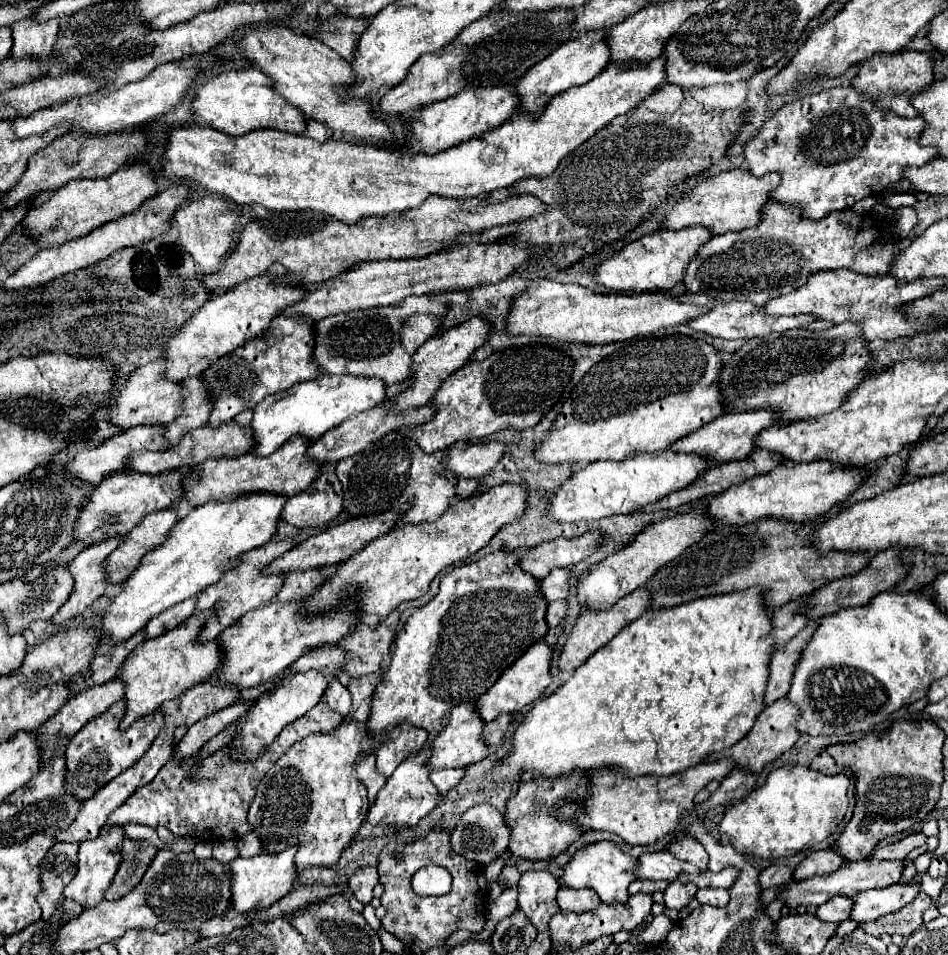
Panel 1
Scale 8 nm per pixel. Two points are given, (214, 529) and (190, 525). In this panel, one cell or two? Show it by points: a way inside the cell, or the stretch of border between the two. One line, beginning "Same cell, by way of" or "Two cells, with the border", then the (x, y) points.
Same cell, by way of (202, 527)

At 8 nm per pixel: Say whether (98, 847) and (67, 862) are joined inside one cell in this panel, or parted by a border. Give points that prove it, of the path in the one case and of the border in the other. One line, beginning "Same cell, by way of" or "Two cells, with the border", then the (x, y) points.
Two cells, with the border (62, 896), (63, 890), (72, 882), (72, 879), (75, 879), (76, 871), (78, 870), (79, 844)

